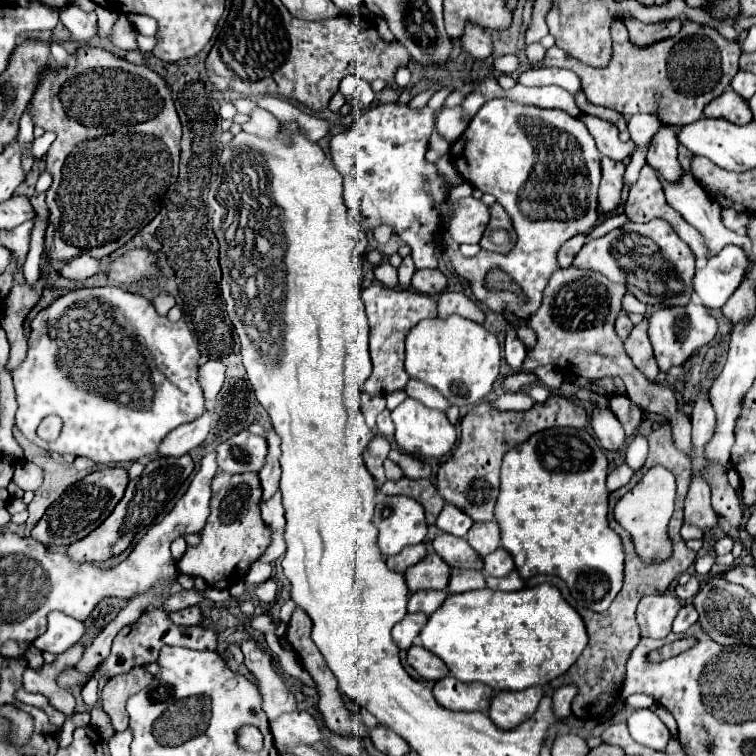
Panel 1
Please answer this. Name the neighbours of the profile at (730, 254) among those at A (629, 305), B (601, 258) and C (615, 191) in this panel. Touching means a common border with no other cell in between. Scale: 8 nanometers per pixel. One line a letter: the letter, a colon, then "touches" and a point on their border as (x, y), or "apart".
A: apart
B: touches (692, 283)
C: apart

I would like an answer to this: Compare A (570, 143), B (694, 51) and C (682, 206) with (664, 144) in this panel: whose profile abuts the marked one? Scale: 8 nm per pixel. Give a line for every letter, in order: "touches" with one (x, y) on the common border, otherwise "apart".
A: apart
B: touches (669, 123)
C: touches (675, 181)

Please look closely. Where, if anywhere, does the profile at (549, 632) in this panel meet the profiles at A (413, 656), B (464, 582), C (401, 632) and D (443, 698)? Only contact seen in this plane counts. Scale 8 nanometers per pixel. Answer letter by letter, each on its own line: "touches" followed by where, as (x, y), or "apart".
A: touches (434, 655)
B: touches (467, 591)
C: touches (421, 629)
D: touches (472, 681)

